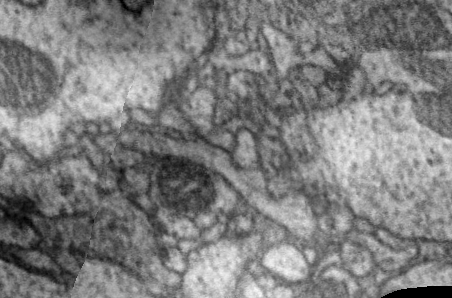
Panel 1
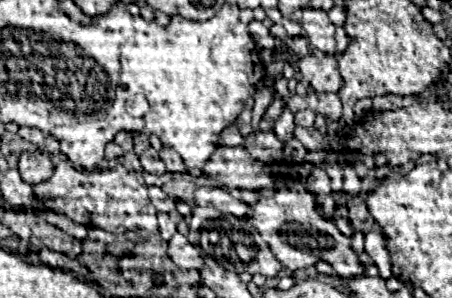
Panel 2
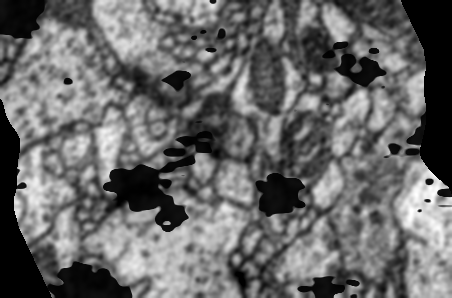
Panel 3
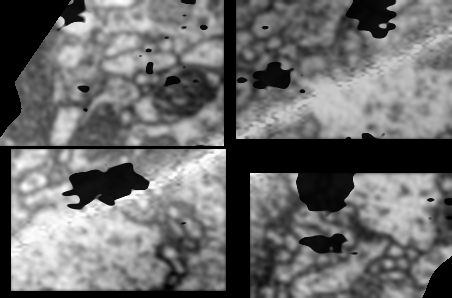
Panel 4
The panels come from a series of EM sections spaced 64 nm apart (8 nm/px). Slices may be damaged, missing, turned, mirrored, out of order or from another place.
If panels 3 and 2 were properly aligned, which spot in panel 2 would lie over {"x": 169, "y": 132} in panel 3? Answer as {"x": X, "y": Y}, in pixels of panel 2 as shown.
{"x": 298, "y": 127}

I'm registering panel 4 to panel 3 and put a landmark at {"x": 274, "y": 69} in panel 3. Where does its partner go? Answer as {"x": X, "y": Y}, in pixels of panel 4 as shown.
{"x": 151, "y": 154}

